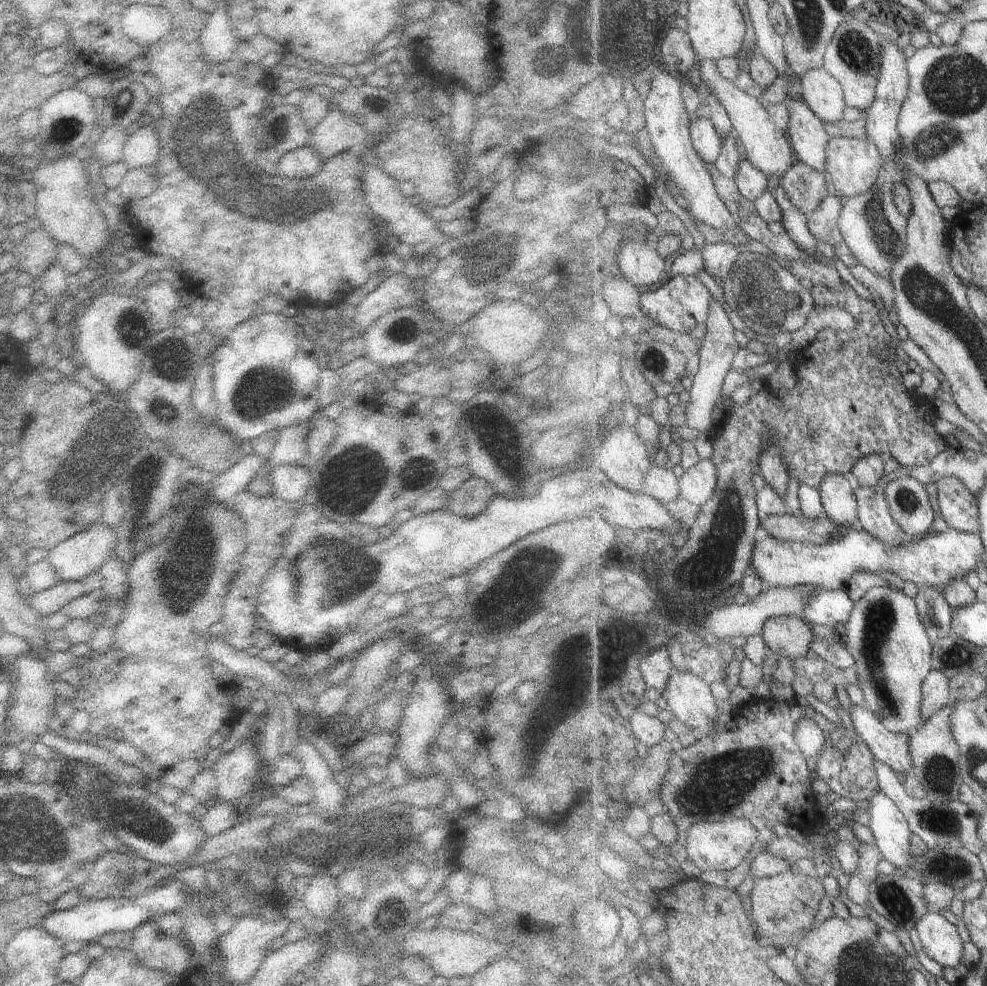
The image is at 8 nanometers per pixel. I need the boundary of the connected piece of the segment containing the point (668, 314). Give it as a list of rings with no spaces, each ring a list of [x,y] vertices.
[[[680,275],[673,279],[667,279],[659,287],[645,290],[641,298],[642,313],[644,312],[649,318],[666,328],[688,333],[698,324],[707,322],[714,299],[714,294],[710,292],[710,288],[700,280],[698,275]]]

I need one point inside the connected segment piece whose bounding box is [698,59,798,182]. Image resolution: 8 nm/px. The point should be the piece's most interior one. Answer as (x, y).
(770, 148)

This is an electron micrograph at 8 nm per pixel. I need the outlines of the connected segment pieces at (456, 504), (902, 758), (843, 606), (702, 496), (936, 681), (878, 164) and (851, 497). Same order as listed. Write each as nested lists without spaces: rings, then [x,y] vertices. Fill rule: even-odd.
[[[473,474],[451,496],[449,509],[454,514],[475,517],[482,514],[495,497],[495,492],[483,478]]]
[[[855,706],[851,710],[855,735],[860,740],[868,743],[876,760],[890,763],[898,772],[914,775],[915,766],[912,756],[912,735],[890,730],[884,721],[870,709]]]
[[[817,588],[806,611],[808,620],[831,627],[846,625],[857,603],[848,596],[845,589]]]
[[[702,459],[696,466],[688,468],[680,477],[680,499],[694,505],[705,505],[719,486],[719,470],[715,461]]]
[[[936,668],[928,675],[923,684],[923,724],[926,724],[938,711],[953,703],[950,698],[950,677]]]
[[[834,137],[827,150],[827,174],[829,187],[843,199],[861,195],[878,184],[883,172],[885,158],[879,146],[870,140],[856,137]]]
[[[840,473],[826,476],[819,488],[825,512],[835,523],[850,529],[859,518],[859,498],[850,480]]]

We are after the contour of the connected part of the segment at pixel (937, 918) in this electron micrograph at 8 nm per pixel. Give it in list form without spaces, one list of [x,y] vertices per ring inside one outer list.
[[[928,913],[919,920],[916,929],[923,949],[942,966],[956,968],[964,962],[966,942],[958,932],[958,925],[952,924],[944,914]]]

